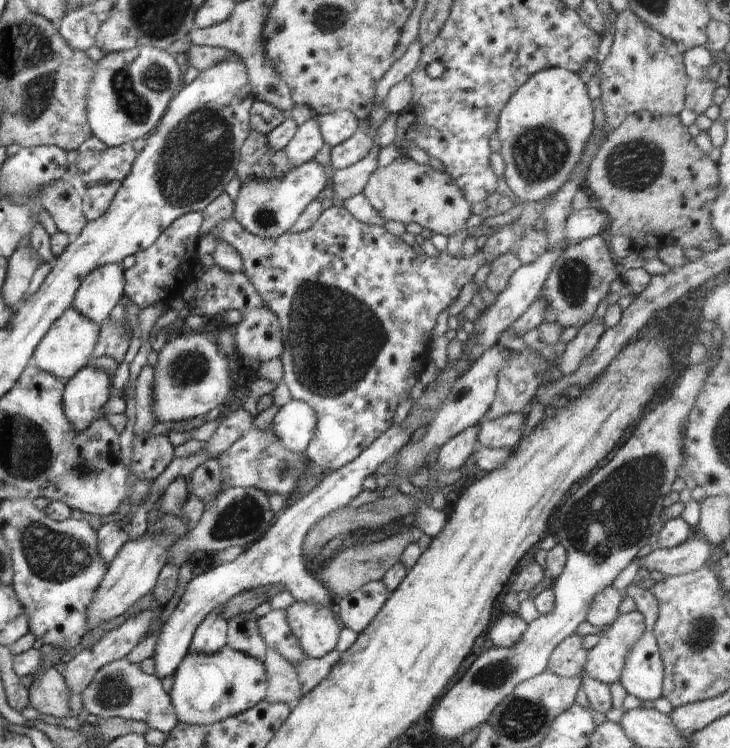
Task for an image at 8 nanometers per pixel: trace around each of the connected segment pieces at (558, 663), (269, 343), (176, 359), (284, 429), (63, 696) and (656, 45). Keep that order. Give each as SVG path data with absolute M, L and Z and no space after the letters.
M577 633L562 640L552 650L546 671L564 678L583 676L583 666L588 651L582 647L583 637Z
M268 307L244 313L236 324L236 352L248 357L255 364L280 359L284 348L280 323L277 316Z
M206 333L180 335L170 339L158 353L158 362L153 366L154 381L152 382L153 415L158 422L184 422L200 414L207 414L224 399L230 390L229 368L235 361L228 361L215 336Z
M293 399L278 409L272 430L282 448L304 453L316 430L317 416L309 404Z
M47 668L44 674L36 676L27 689L29 706L36 708L38 712L56 718L71 716L67 705L69 690L65 678L56 668Z
M629 8L618 13L614 28L613 43L610 53L599 63L601 94L598 98L605 114L605 130L609 133L631 114L648 111L654 115L679 116L685 108L685 88L689 83L683 60L684 53L680 52L673 40L667 39L652 27L639 19Z

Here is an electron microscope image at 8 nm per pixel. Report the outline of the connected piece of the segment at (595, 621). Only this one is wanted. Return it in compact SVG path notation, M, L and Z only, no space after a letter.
M607 586L593 596L585 620L598 628L598 631L610 626L619 615L618 606L622 602L624 591L616 590L612 586Z

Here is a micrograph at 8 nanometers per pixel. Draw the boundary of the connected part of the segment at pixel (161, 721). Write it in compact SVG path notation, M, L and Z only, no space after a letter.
M126 658L116 659L100 668L84 689L82 700L83 707L98 719L120 717L142 721L148 729L162 732L170 732L179 723L170 695L162 689L161 680L142 672L138 663L129 662Z

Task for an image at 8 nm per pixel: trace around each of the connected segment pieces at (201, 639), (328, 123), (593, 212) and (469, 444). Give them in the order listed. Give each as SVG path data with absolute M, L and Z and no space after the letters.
M224 607L214 609L200 621L190 643L190 652L213 653L227 644L227 618L221 613Z
M348 109L317 115L323 141L331 147L349 139L359 126L359 120Z
M594 204L589 209L572 210L565 222L566 239L579 242L588 237L600 235L606 226L607 214Z
M472 425L447 440L438 452L438 465L445 469L456 470L466 465L469 454L478 445L479 426Z

